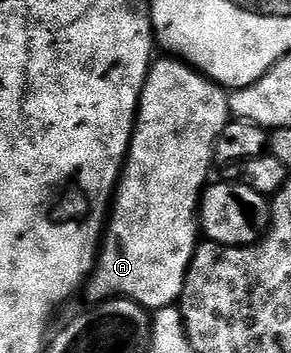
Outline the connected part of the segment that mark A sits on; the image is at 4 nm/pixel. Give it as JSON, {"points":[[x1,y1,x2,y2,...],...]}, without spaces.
{"points":[[158,57,151,62,138,99,138,118,134,121,130,151,122,164,98,257,88,279,94,301,121,297,139,303,141,307,157,309,169,308,181,300,186,270,200,243,200,196,211,178,214,142,220,137,220,129,224,129,231,119,227,92,195,71,189,63,173,57]]}

